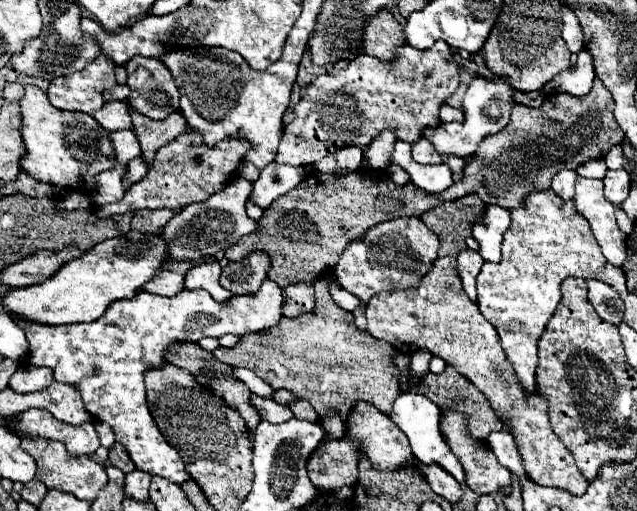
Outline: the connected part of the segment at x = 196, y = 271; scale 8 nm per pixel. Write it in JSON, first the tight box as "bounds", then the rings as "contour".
{"bounds":[185,261,231,301],"contour":[[[217,261],[195,265],[185,273],[185,287],[187,289],[207,289],[217,301],[223,301],[223,299],[227,301],[231,293],[227,293],[227,289],[221,287],[219,275],[221,275],[221,267]]]}

